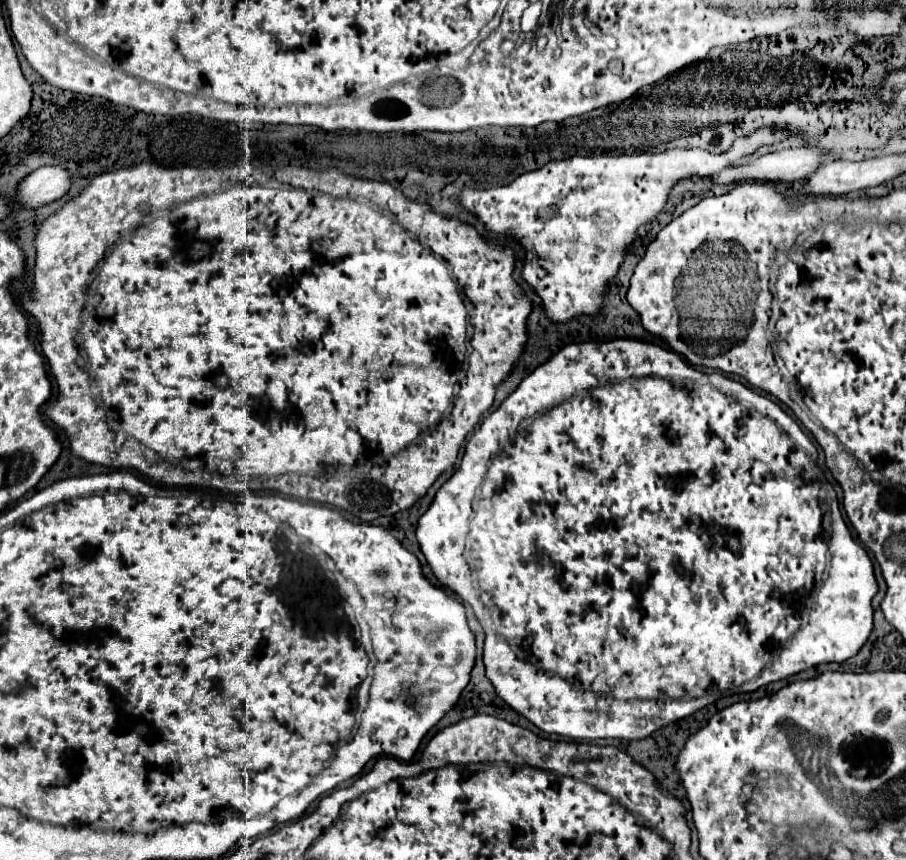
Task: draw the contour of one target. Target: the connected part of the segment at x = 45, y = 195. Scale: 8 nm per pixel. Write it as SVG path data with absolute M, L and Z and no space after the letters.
M60 165L40 167L20 183L16 197L22 203L22 207L34 209L60 199L62 195L66 195L70 185L72 175L66 167Z

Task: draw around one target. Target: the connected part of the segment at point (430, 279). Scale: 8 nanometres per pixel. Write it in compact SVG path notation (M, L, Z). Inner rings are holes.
M140 163L140 165L136 165L136 167L132 167L132 169L122 169L122 171L114 171L114 173L104 173L104 175L100 175L100 177L96 177L96 179L94 179L94 181L92 181L92 183L90 183L90 185L88 185L88 187L86 187L86 189L84 189L84 191L82 191L82 193L80 193L80 195L78 195L78 197L76 197L76 199L72 199L72 201L70 201L70 203L66 203L66 205L64 205L64 207L62 207L62 209L60 209L60 211L58 211L58 213L56 213L56 215L52 215L52 217L48 217L48 219L46 219L46 221L44 221L44 223L42 223L42 225L40 225L40 231L38 231L38 235L36 235L36 253L38 253L38 257L36 257L36 269L34 269L34 275L32 275L32 281L34 281L34 291L28 291L28 289L26 289L26 287L24 287L24 293L22 293L22 301L24 301L24 309L26 309L26 311L28 311L28 315L30 315L30 317L32 317L32 319L34 319L34 323L36 323L36 325L38 325L38 329L40 329L40 341L42 341L42 353L44 353L44 355L46 355L46 359L48 359L48 363L50 363L50 369L52 369L52 375L54 375L54 377L56 377L56 383L58 383L58 397L56 397L56 399L54 399L54 401L50 401L50 403L48 403L48 407L46 407L46 409L44 409L44 413L46 413L46 415L48 415L48 417L50 417L50 419L52 419L52 421L54 421L54 423L56 423L56 425L58 425L58 427L62 427L62 429L64 429L64 431L66 431L66 435L68 435L68 439L70 439L70 445L72 445L72 453L74 453L74 455L76 455L76 457L82 457L82 459L86 459L86 461L88 461L88 463L98 463L98 465L104 465L104 467L114 467L114 469L134 469L134 471L138 471L138 473L142 473L142 475L147 475L147 477L148 477L148 476L149 476L149 477L148 477L148 478L151 478L151 479L152 479L152 480L154 480L154 481L156 481L156 482L158 482L158 483L159 483L159 484L163 484L163 485L167 485L167 486L174 486L174 485L175 485L175 484L174 484L174 482L172 482L172 469L182 469L182 468L181 468L181 467L180 467L180 465L182 465L182 467L184 467L184 469L188 469L188 471L184 471L184 475L180 475L180 481L184 481L184 485L200 485L200 487L216 487L216 489L224 489L224 491L242 491L242 487L248 487L248 489L254 489L254 491L262 491L262 489L266 489L266 491L276 491L276 493L282 493L282 495L292 495L292 497L298 497L298 499L308 499L308 501L316 501L316 503L322 503L322 505L330 505L330 507L336 507L336 509L342 509L342 511L346 511L346 513L350 513L350 515L354 515L354 517L358 517L358 519L362 519L362 521L372 521L372 519L376 519L376 517L382 517L382 515L394 515L394 513L398 513L398 511L402 511L402 509L410 509L410 507L412 507L412 505L414 505L414 503L416 503L416 501L418 501L418 499L420 499L420 497L424 497L424 493L426 493L426 491L428 491L428 487L430 487L430 485L432 485L432 483L434 483L434 481L436 481L436 479L438 479L438 475L440 475L440 473L442 473L442 471L446 471L446 469L448 469L448 467L452 467L452 465L454 465L454 461L456 461L456 457L458 457L458 449L460 449L460 445L462 445L462 441L464 441L464 439L466 439L466 435L468 435L468 433L470 433L470 431L472 431L472 427L474 427L474 425L476 425L476 423L478 423L478 419L480 419L480 415L482 415L482 413L484 413L484 411L488 411L488 409L490 409L490 405L492 405L492 401L494 401L494 393L496 393L496 385L498 385L498 383L500 383L500 381L504 381L504 379L506 379L506 375L508 375L508 373L510 373L510 369L512 369L512 367L514 367L514 363L516 363L516 359L518 359L518 357L520 357L520 353L522 353L522 351L524 351L524 343L526 343L526 317L528 317L528 315L530 315L530 311L532 311L532 305L530 305L530 301L528 301L528 297L526 297L526 293L524 293L524 291L522 291L522 289L520 289L520 285L518 285L518 283L516 283L516 279L514 279L514 255L512 255L512 249L510 249L510 247L506 247L506 245L500 245L500 243L488 243L488 241L484 241L484 239L482 239L482 237L480 237L480 235L478 235L478 233L476 233L476 229L474 229L474 227L470 227L470 225L464 225L464 223L460 223L460 221L454 221L454 219L444 219L444 217L440 217L440 215L436 215L436 213L434 213L434 211L430 211L430 207L428 207L428 205L420 205L420 203L416 203L416 201L408 201L408 199L406 199L406 197L404 197L404 195L402 195L402 193L400 193L400 191L398 191L398 189L394 189L394 187L390 187L390 185L388 185L388 183L372 183L372 181L366 181L366 179L362 179L362 178L357 178L357 177L348 177L348 175L344 175L344 173L342 173L342 171L338 171L338 169L326 169L326 171L312 171L312 169L304 169L304 167L286 167L286 169L278 169L278 171L276 171L276 173L274 173L274 175L276 175L276 181L280 181L280 183L281 183L281 185L279 185L279 189L269 189L269 187L271 187L271 186L269 186L269 185L266 185L266 187L265 187L265 186L264 186L264 187L258 187L258 186L259 186L259 184L258 184L258 185L253 185L253 186L255 186L255 187L230 187L230 189L226 189L226 191L222 191L222 189L224 189L224 187L226 187L226 185L234 185L234 167L224 167L224 169L216 169L216 167L174 167L174 169L168 169L168 167L160 167L160 165L154 165L154 163ZM93 281L94 281L94 291L92 291L92 293L90 293L90 297L87 297L87 294L88 294L88 291L89 291L89 288L90 288L90 286L91 286L91 285L92 285L92 283L93 283ZM456 345L462 345L462 346L463 346L463 347L462 347L462 350L466 350L466 352L467 352L467 350L469 350L469 349L470 349L470 347L472 347L472 351L470 351L470 355L467 355L467 364L468 364L468 368L467 368L467 371L466 371L466 376L465 376L465 377L464 377L464 378L463 378L463 379L462 379L462 380L461 380L461 381L460 381L460 382L459 382L459 384L461 384L461 386L460 386L460 390L459 390L459 391L458 391L458 393L457 393L457 394L456 394L456 395L455 395L455 397L454 397L454 399L453 399L453 401L452 401L452 395L454 395L454 383L456 383L456 381L454 381L454 379L452 379L452 369L454 369L454 367L452 367L452 363L454 363L454 361L452 361L452 359L450 359L450 357L448 357L448 355L456 355L456 350L461 350L461 347L460 347L460 349L456 349ZM450 401L452 401L452 409L451 409L451 411L450 411L450 415L448 415L448 417L444 417L444 421L440 421L440 415L444 415L444 411L446 411L446 409L448 409L448 403L450 403ZM340 431L344 431L344 433L348 433L348 437L346 437L346 441L344 441L344 443L346 443L346 445L342 445L342 447L344 447L344 449L340 449L340 445L338 445L338 443L340 443L340 441L338 441L338 439L340 439ZM214 441L216 441L216 453L238 453L238 457L236 457L236 461L238 461L238 459L242 459L242 473L244 473L244 475L258 475L258 477L252 477L252 479L248 479L248 477L244 477L244 479L236 479L236 477L222 477L222 475L212 475L212 473L206 473L206 471L198 471L198 469L202 469L202 467L204 467L204 463L206 463L206 461L204 461L204 459L206 459L206 451L208 451L208 445L210 445L210 443L214 443ZM148 447L150 447L150 449L152 449L152 451L156 451L156 453L158 453L158 457L162 457L162 459L166 459L166 457L168 457L168 459L174 459L174 461L176 461L176 463L180 463L180 465L173 465L173 464L171 464L171 463L170 463L170 462L169 462L169 461L167 461L167 460L162 460L162 461L158 461L158 462L154 462L154 463L150 463L150 459L148 459L148 457L152 457L152 451L148 451L148 449L149 449L149 448L148 448Z

